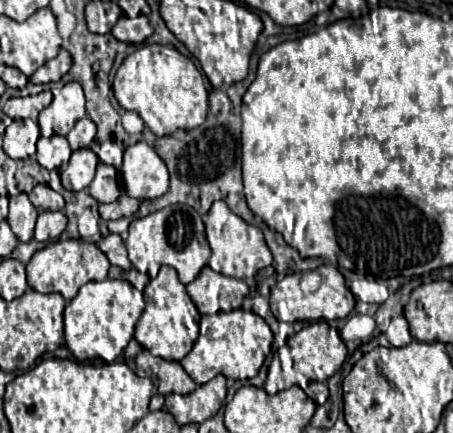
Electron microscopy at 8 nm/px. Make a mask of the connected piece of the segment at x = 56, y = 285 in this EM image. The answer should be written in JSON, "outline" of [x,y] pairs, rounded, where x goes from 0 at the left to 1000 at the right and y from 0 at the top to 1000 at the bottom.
{"outline":[[[143,552],[108,561],[68,594],[60,612],[60,654],[68,667],[86,677],[135,677],[143,695],[157,695],[179,658],[196,649],[232,649],[236,626],[241,626],[241,598],[210,561],[183,552]]]}

